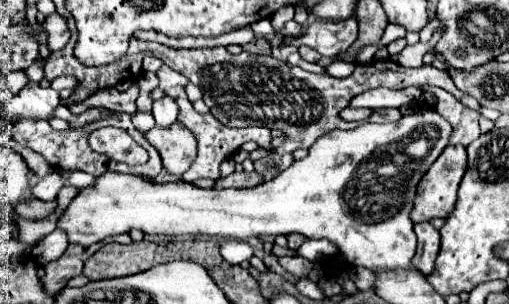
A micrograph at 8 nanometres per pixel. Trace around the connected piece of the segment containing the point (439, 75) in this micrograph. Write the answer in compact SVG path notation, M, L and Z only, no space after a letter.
M74 37L70 43L58 51L52 53L46 61L44 73L52 81L60 75L72 75L80 81L80 91L72 95L72 101L84 99L84 91L98 91L114 87L120 81L136 81L142 75L142 59L146 55L153 55L162 59L168 67L174 71L180 71L186 75L194 85L198 85L204 91L204 103L210 107L210 113L228 127L250 127L250 125L262 125L262 127L276 127L284 133L284 143L280 149L274 149L278 155L292 153L300 147L308 149L312 143L316 143L318 137L326 135L332 129L350 129L358 123L342 123L340 111L346 109L352 101L352 97L376 89L376 87L388 87L388 89L406 89L410 85L422 87L432 85L440 87L448 93L452 93L456 99L460 99L462 105L470 109L478 109L480 103L454 87L454 81L448 73L436 69L436 67L420 67L420 69L408 69L402 67L390 59L386 61L372 61L366 65L356 65L356 71L346 79L334 79L326 73L316 75L308 73L300 67L292 67L286 61L278 61L272 55L250 55L250 51L242 51L240 55L232 55L226 51L226 47L214 47L214 49L174 49L156 42L130 39L128 53L108 65L100 67L86 67L74 57Z

